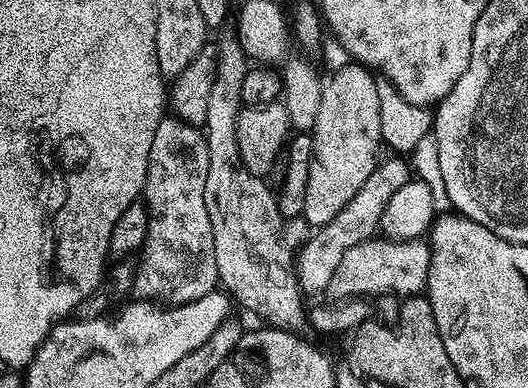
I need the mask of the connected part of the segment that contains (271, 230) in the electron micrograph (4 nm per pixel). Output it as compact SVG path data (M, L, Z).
M230 34L216 45L217 77L211 85L211 95L207 97L207 118L203 125L207 142L207 182L203 198L207 202L207 218L211 218L211 234L215 238L215 266L220 287L234 301L237 300L249 312L258 316L258 321L266 325L281 328L285 332L300 333L306 327L306 305L301 305L303 293L297 285L295 256L289 252L289 244L281 233L281 205L278 197L265 185L260 176L246 172L241 165L241 155L237 146L237 119L243 107L243 78L251 67L236 35Z

